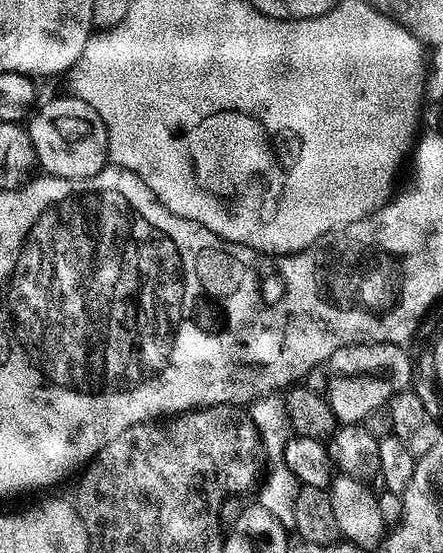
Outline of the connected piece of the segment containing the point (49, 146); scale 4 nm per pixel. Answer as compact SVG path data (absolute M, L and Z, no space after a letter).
M75 97L68 99L52 99L49 103L41 102L31 114L32 120L26 123L26 130L30 141L34 145L36 162L41 172L47 173L53 179L85 179L94 177L109 162L108 134L106 125L102 125L102 117L90 104Z

